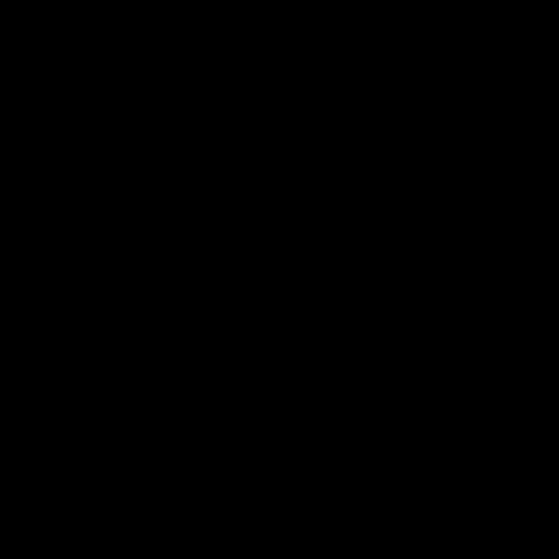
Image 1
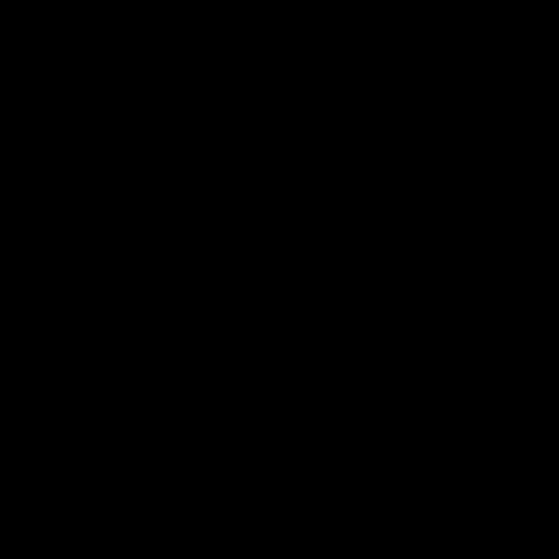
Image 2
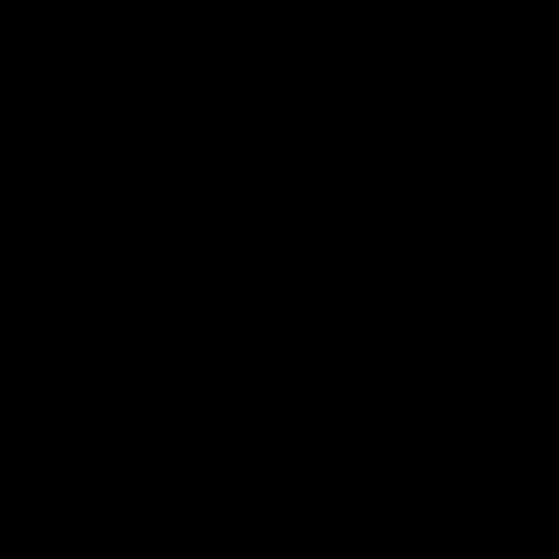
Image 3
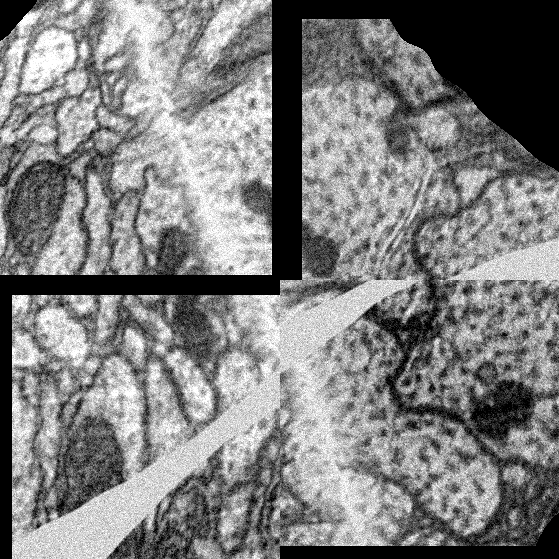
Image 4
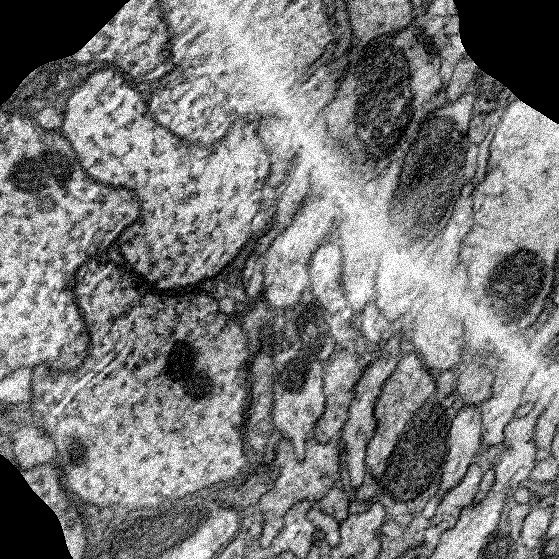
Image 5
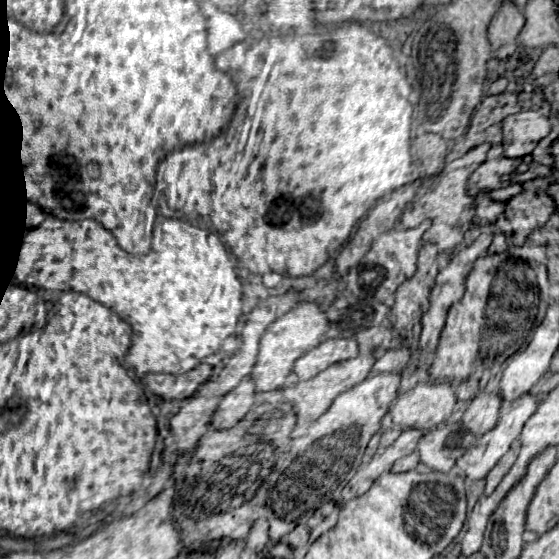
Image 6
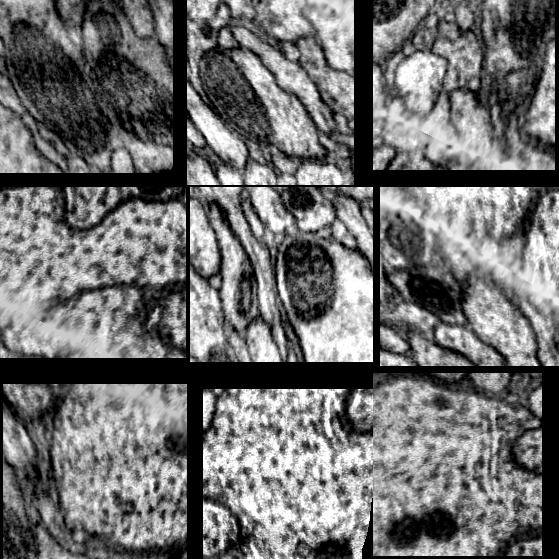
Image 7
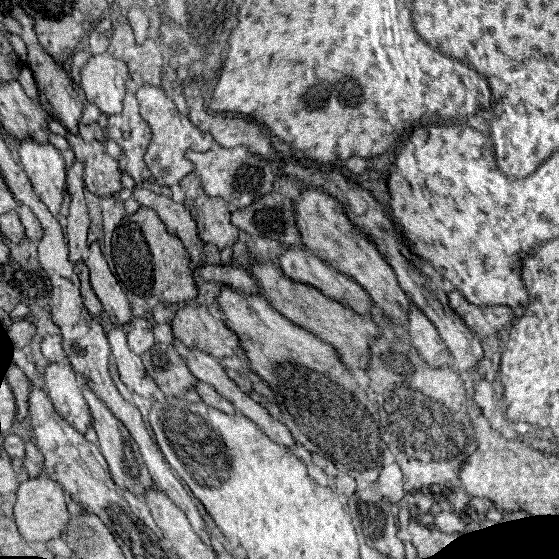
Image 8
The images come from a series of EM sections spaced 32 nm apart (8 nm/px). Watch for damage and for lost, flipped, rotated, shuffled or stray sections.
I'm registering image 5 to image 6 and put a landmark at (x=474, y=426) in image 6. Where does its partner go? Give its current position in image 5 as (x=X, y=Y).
(x=481, y=378)

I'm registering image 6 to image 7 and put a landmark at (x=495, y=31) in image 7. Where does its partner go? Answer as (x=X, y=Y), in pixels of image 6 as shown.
(x=465, y=97)

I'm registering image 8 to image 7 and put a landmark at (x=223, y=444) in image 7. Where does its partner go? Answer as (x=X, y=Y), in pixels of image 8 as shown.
(x=457, y=0)

